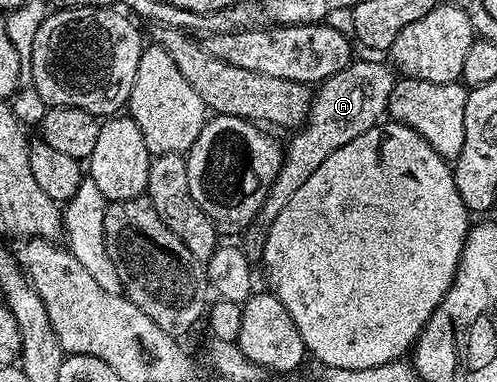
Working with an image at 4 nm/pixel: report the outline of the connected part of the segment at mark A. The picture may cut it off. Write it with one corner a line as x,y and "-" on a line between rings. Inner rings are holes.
352,61
349,66
323,81
317,88
310,104
305,125
295,132
296,136
285,146
283,163
277,179
273,181
269,195
261,204
260,211
253,217
240,239
245,257
251,263
261,262
268,231
276,221
285,204
296,195
296,190
316,171
324,160
340,147
346,146
376,124
387,114
392,87
397,78
395,70
387,63
378,61
-
319,90
319,91
318,91

